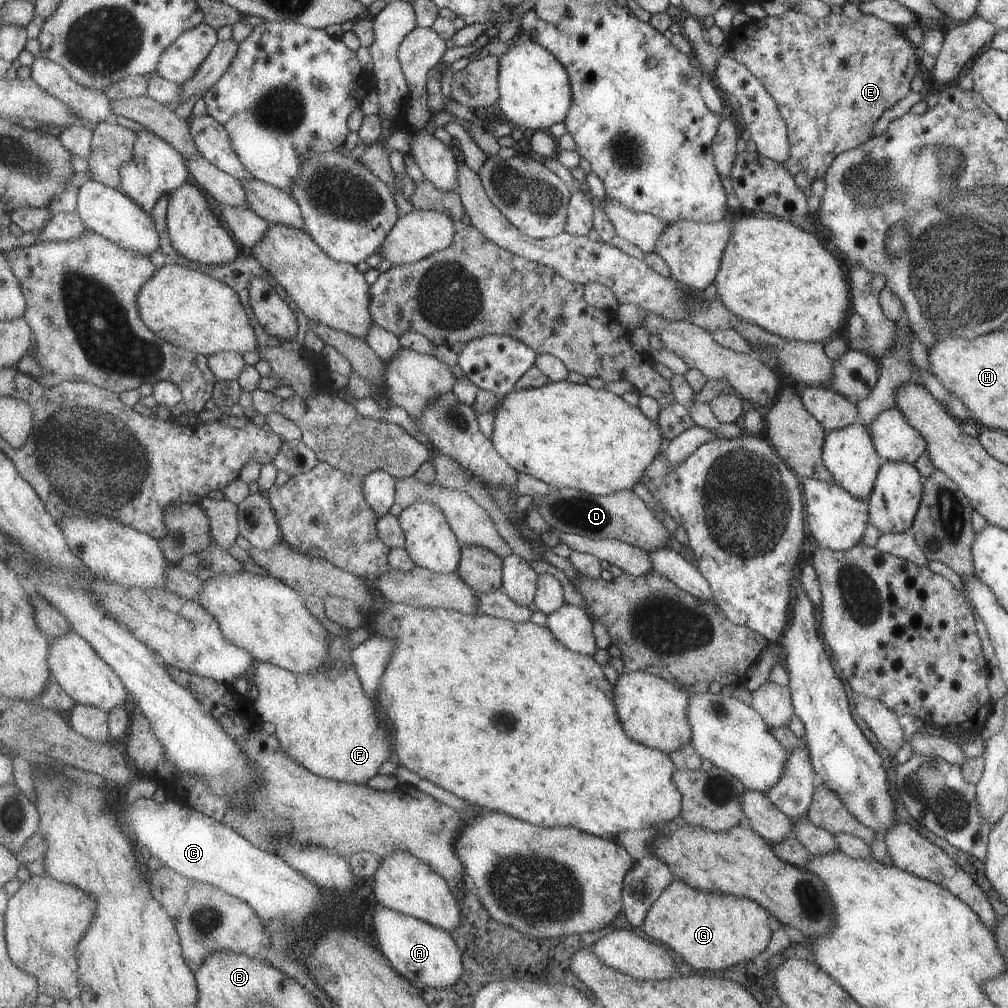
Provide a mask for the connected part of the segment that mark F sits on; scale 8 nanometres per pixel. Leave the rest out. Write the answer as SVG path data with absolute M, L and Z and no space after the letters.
M363 628L351 630L349 636L329 635L329 654L331 662L325 668L315 672L295 673L285 668L269 663L257 663L254 671L254 682L259 689L259 698L254 701L254 708L261 721L269 721L276 727L275 733L279 736L283 750L298 760L319 776L334 778L338 781L366 784L379 774L381 766L391 756L391 738L389 730L381 726L375 702L370 700L363 688L362 680L353 662L353 650L359 648L372 636L371 632Z

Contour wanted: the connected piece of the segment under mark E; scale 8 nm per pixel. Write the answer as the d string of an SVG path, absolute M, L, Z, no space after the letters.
M791 9L784 12L779 16L763 17L761 19L750 19L747 24L742 24L737 28L734 26L729 32L729 36L724 40L726 52L731 54L737 62L745 65L745 68L763 84L763 88L767 90L767 94L775 100L777 104L777 110L781 114L787 128L787 140L789 140L789 158L783 163L783 168L793 174L794 176L803 172L809 180L815 178L822 178L825 174L829 163L841 152L855 148L861 142L865 142L871 136L871 130L873 125L877 122L877 118L881 116L881 113L891 108L897 100L901 100L909 94L910 82L914 76L921 76L922 67L918 61L914 59L913 48L907 39L902 28L897 28L893 24L887 24L884 20L877 18L876 16L862 13L856 19L851 19L843 15L842 13L833 14L829 13L825 17L816 18L809 17L808 15L794 12Z

